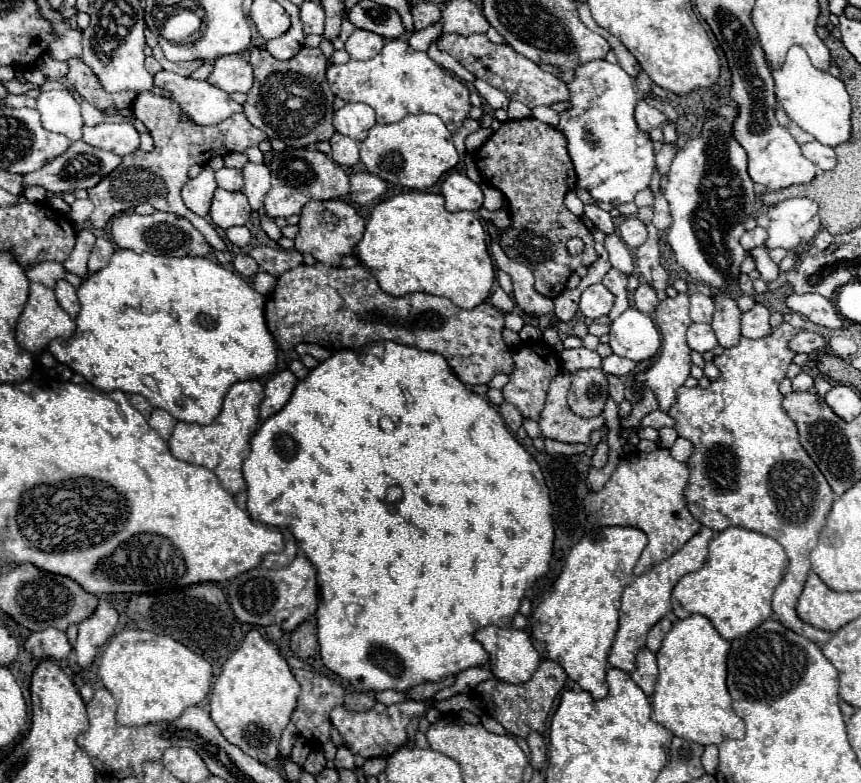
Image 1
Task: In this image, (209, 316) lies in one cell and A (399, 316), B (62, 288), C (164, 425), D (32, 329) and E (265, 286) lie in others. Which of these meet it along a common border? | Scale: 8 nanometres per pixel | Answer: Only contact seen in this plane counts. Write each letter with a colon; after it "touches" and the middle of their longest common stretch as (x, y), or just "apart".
A: touches (266, 324)
B: touches (79, 303)
C: touches (167, 412)
D: touches (63, 337)
E: touches (257, 290)

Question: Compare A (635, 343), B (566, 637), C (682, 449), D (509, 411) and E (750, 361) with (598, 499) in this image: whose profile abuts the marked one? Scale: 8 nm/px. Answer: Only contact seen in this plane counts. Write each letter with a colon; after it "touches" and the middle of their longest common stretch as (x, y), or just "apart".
A: apart
B: touches (635, 528)
C: touches (676, 458)
D: apart
E: touches (685, 499)

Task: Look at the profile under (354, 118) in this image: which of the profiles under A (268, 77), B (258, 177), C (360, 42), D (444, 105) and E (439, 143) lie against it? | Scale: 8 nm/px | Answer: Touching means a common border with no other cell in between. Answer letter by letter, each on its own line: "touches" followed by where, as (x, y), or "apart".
A: touches (332, 122)
B: apart
C: apart
D: touches (368, 105)
E: touches (367, 133)

